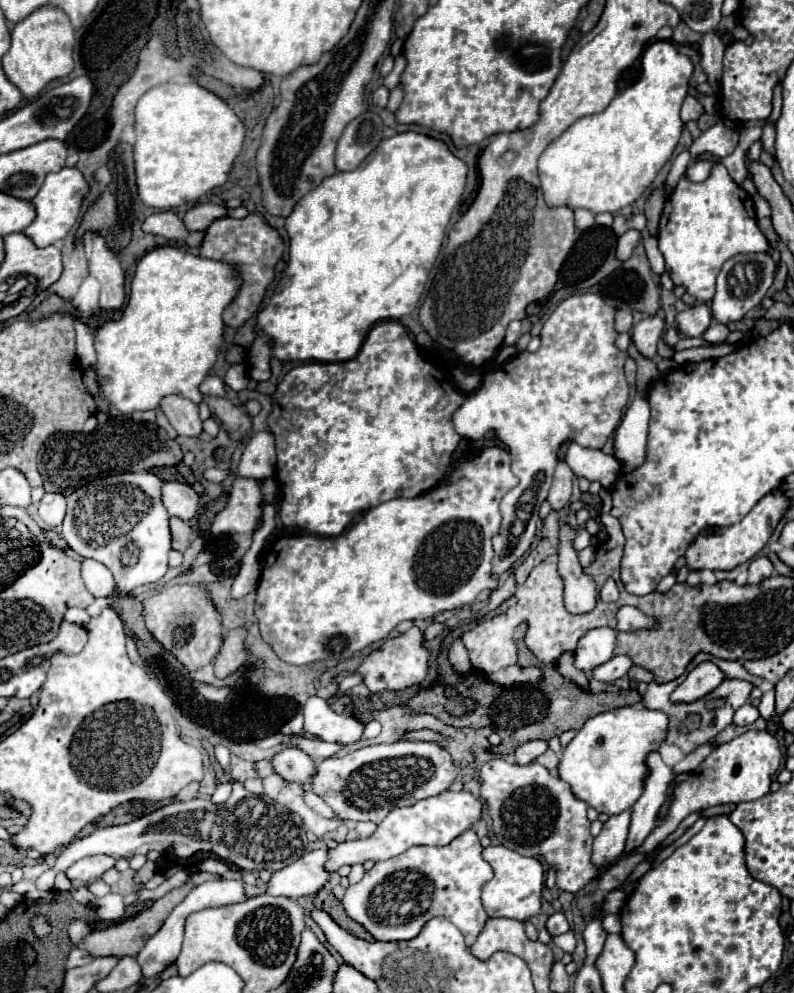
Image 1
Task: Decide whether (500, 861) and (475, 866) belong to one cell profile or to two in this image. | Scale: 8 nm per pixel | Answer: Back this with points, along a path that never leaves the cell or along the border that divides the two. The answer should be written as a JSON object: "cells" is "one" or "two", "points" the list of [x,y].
{"cells":"two","points":[[484,848],[483,858],[491,865],[494,872],[493,878],[483,886],[481,892],[483,906],[490,917]]}

